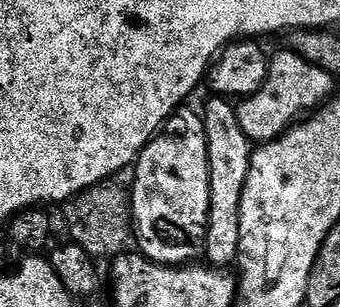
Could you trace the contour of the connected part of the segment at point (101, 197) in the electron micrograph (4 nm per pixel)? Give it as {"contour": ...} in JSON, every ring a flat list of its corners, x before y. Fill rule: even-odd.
{"contour":[[117,181,97,183,88,187,80,195,76,195,64,204,65,227,69,230,68,238,79,244,88,255,98,260,112,260,122,254,125,247,130,246,131,232,133,230,133,204,128,190,125,191]]}

